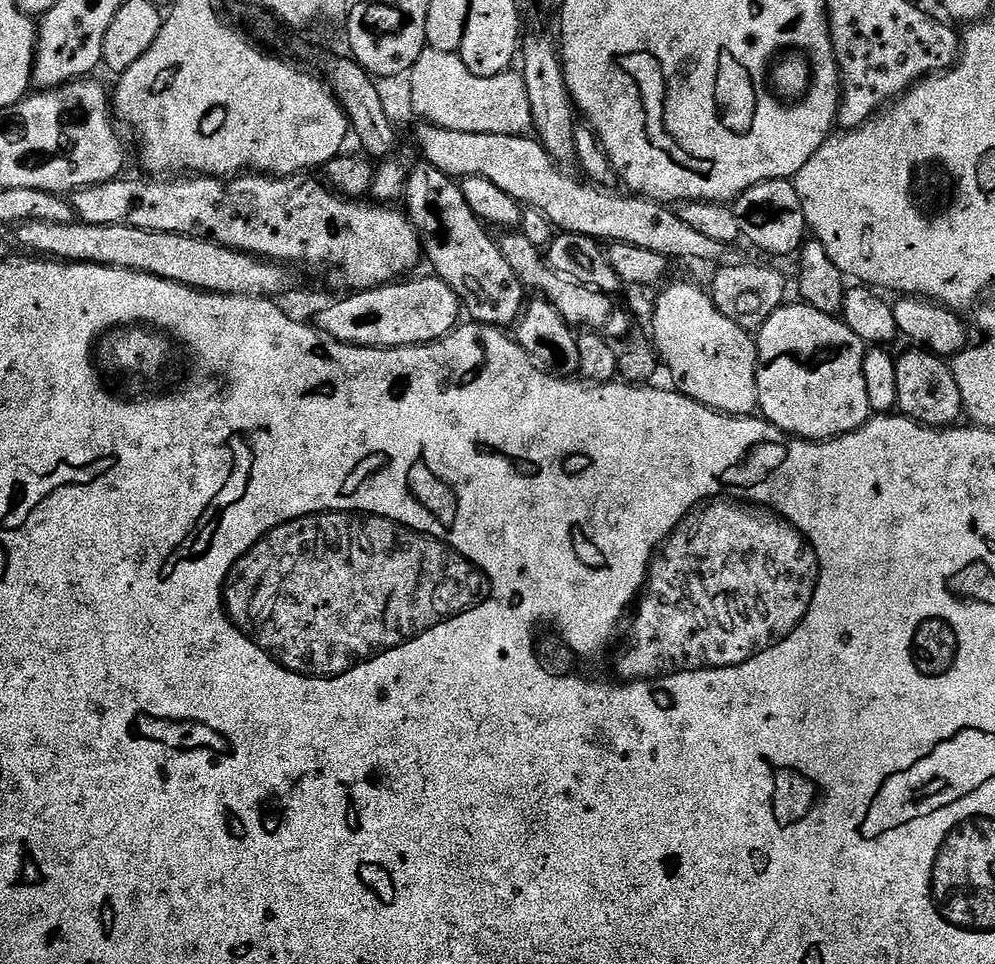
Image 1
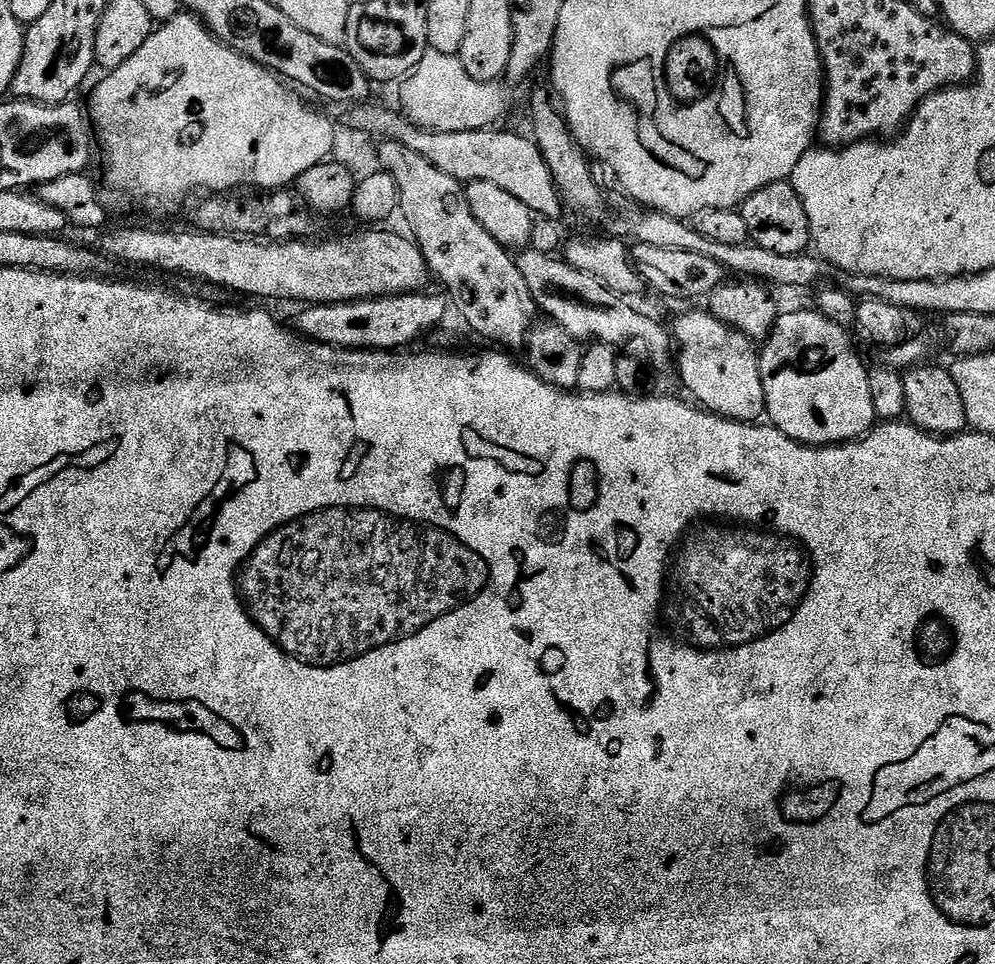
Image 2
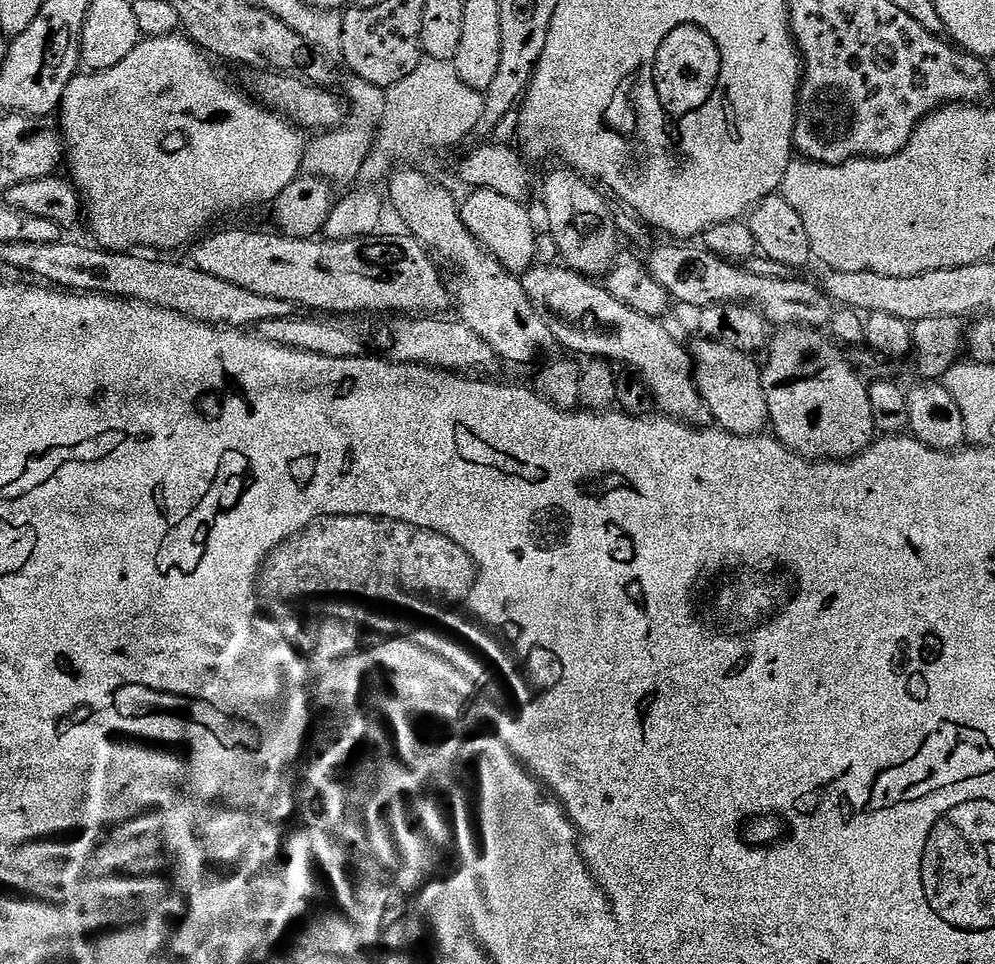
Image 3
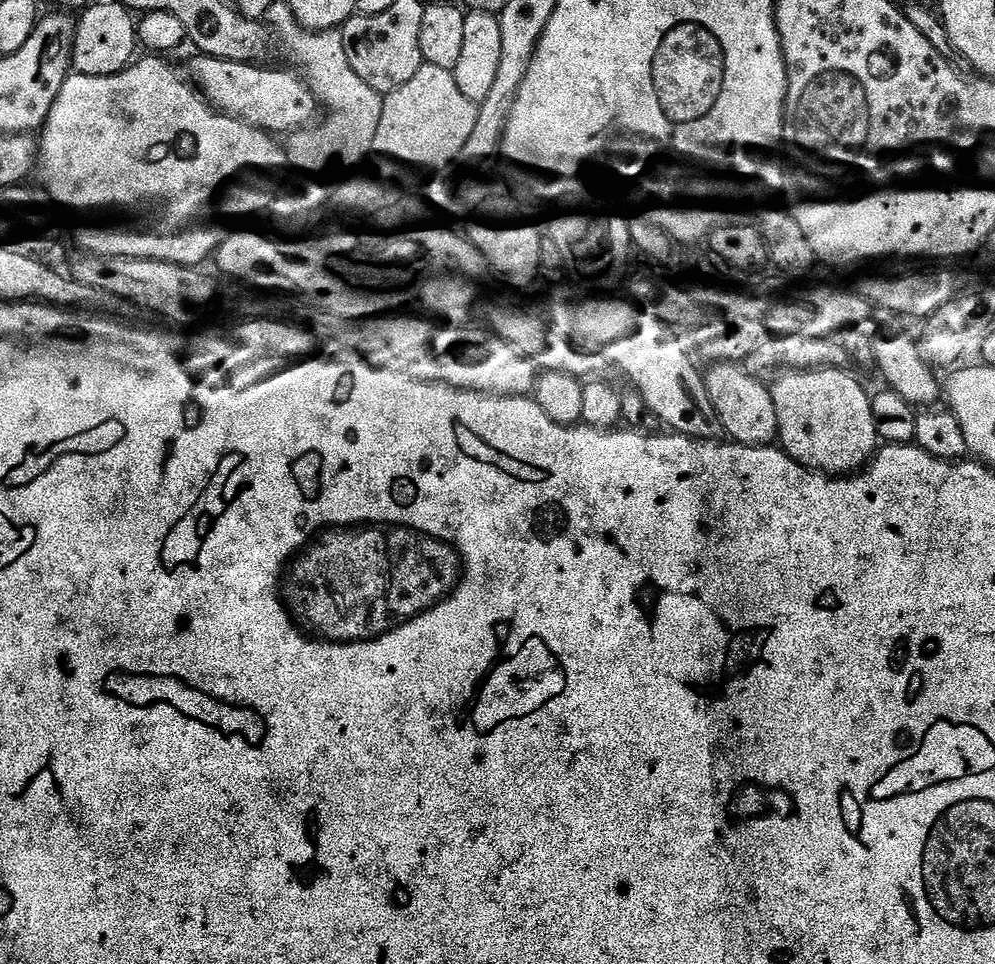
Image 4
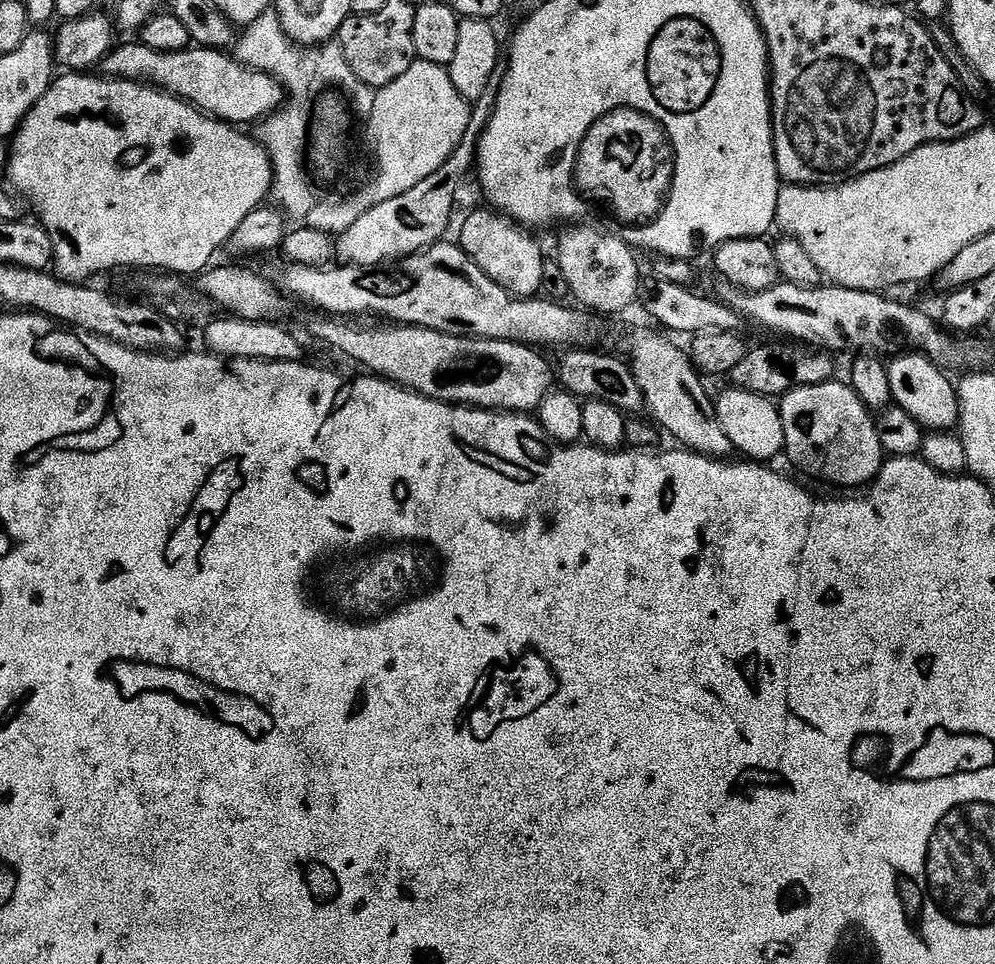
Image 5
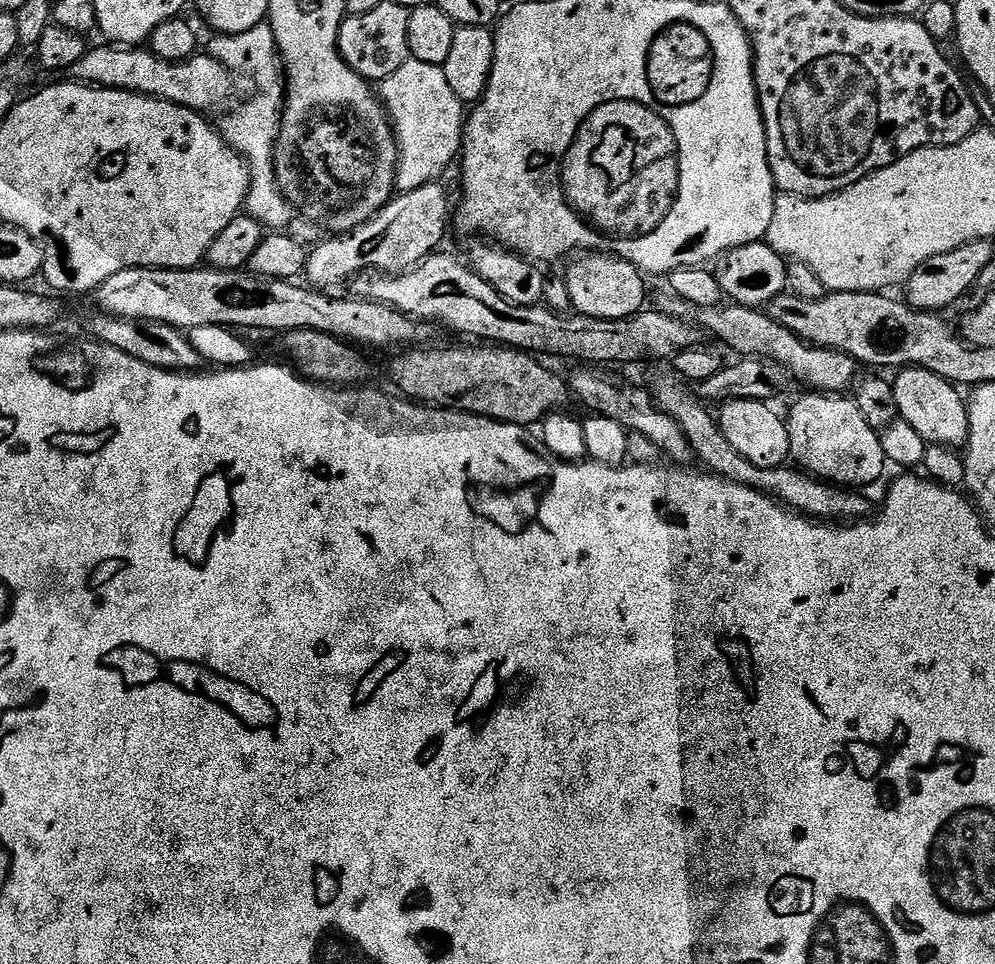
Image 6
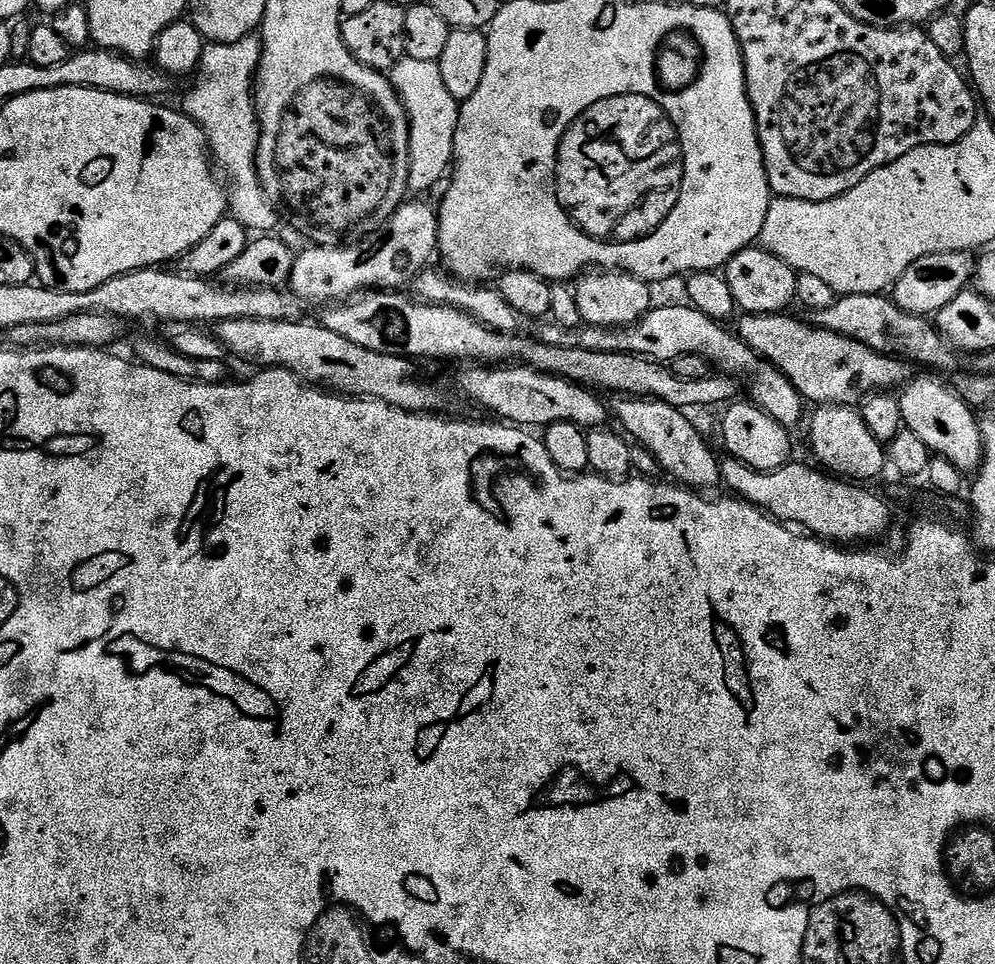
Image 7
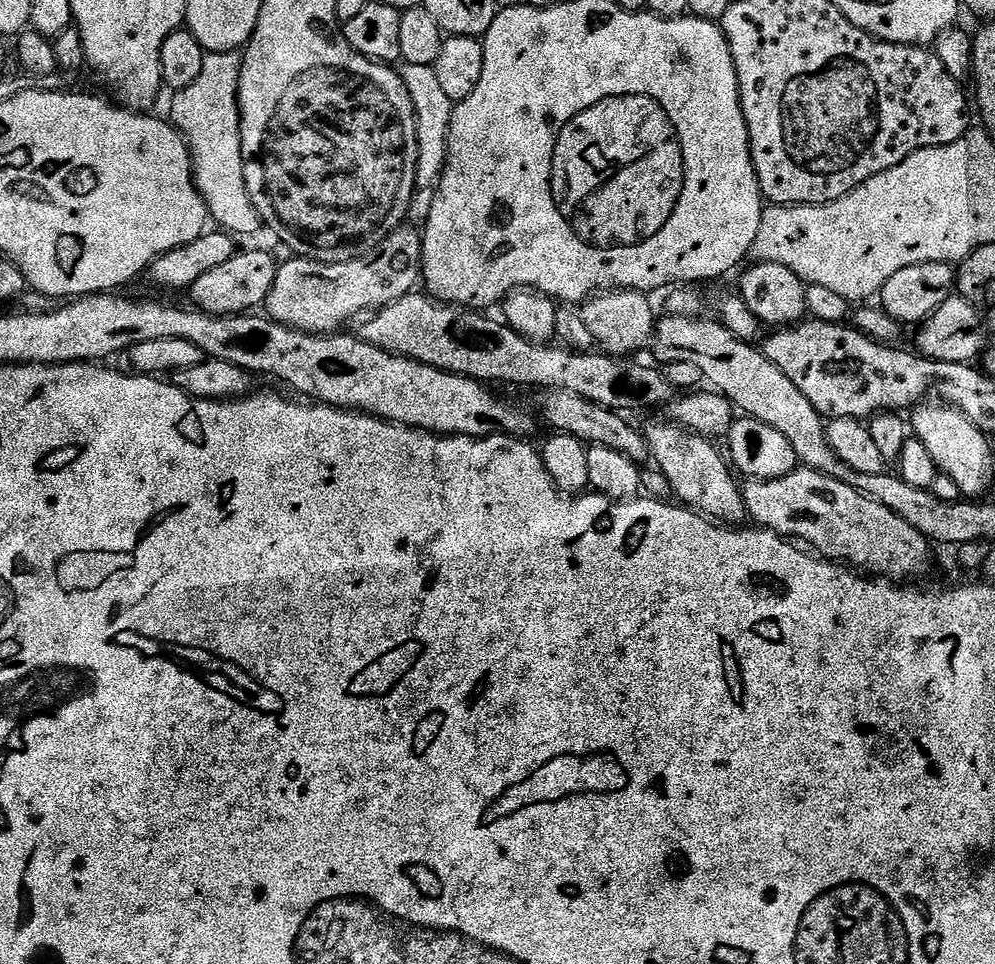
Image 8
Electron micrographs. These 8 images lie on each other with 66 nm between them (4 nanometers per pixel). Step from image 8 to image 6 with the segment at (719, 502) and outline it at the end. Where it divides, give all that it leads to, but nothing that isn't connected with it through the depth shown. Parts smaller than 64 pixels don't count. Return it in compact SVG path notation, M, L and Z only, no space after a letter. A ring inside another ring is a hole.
M580 366L576 373L570 376L570 392L573 397L576 396L584 404L592 407L591 411L597 416L609 416L627 428L629 432L646 434L654 446L665 457L668 456L673 465L688 466L693 463L694 455L690 442L686 434L682 434L682 426L670 414L663 412L656 403L656 397L647 387L639 388L636 384L623 384L622 381L616 380L615 371L605 371L600 366ZM604 372L608 372L604 376ZM691 462L691 463L690 463Z

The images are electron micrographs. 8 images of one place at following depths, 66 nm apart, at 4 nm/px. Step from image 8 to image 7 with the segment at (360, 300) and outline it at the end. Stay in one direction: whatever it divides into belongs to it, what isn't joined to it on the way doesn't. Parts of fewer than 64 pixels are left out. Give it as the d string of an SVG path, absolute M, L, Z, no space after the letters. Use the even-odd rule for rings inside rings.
M412 198L400 205L399 210L367 236L334 248L308 246L304 253L297 255L293 262L292 276L290 279L290 292L297 301L308 304L327 306L343 302L349 297L365 290L404 290L411 285L421 272L429 267L428 264L437 255L438 249L438 222L440 221L437 209L428 204L423 204L423 199Z

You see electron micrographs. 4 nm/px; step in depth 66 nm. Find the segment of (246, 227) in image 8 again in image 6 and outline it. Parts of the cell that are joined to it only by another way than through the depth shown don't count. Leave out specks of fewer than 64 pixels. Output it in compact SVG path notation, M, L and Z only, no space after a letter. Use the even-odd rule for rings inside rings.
M265 22L252 27L242 34L213 35L206 48L207 55L221 63L233 77L245 76L248 80L260 84L260 90L252 100L236 108L221 124L218 131L225 142L244 158L248 169L252 171L252 185L248 191L247 215L260 221L268 230L288 230L292 219L298 213L290 201L284 197L280 184L276 180L276 136L280 132L282 115L282 61L276 50L273 30Z

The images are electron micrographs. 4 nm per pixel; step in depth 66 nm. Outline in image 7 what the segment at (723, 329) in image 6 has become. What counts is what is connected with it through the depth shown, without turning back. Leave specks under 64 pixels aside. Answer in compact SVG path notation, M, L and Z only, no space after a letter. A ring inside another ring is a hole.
M771 312L754 316L741 315L738 335L750 350L758 353L763 360L768 361L786 377L793 386L800 391L805 401L816 406L856 406L877 393L891 393L893 390L903 389L910 379L909 365L902 360L896 360L892 356L883 356L868 346L862 346L854 338L846 338L842 334L834 334L830 330L817 326L815 323L807 324L804 320L795 320L792 314Z

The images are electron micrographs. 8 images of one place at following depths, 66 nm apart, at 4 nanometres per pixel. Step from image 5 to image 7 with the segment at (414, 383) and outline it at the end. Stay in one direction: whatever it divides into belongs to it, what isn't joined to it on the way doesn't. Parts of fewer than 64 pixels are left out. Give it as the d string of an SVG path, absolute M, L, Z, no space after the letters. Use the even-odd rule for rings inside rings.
M468 366L457 378L460 392L480 408L493 412L493 417L512 426L540 430L549 424L566 422L585 430L600 430L610 420L610 412L595 391L561 376L551 376L523 366Z

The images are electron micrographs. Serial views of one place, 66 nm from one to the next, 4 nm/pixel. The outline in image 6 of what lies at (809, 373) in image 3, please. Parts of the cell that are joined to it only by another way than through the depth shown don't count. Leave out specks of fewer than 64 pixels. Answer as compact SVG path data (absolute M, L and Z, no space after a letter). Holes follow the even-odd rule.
M844 394L808 395L812 396L802 397L786 412L791 459L817 480L849 490L864 490L886 469L880 432L866 422L855 399Z

